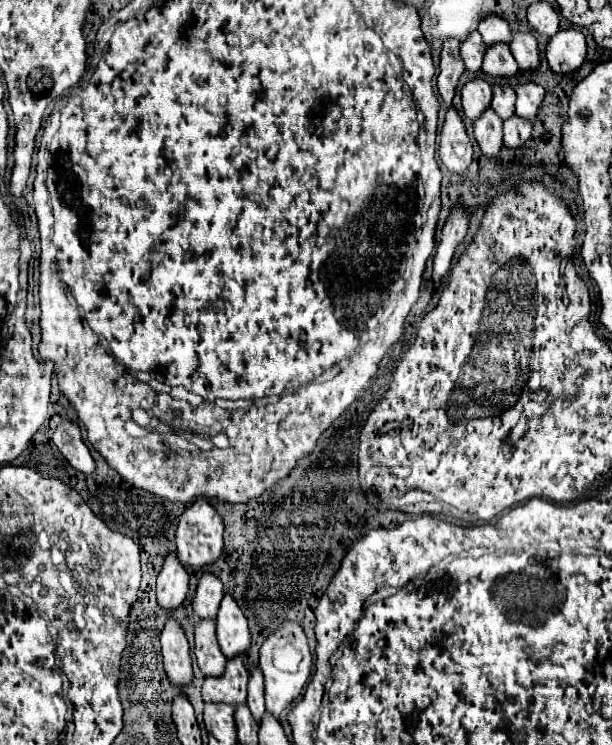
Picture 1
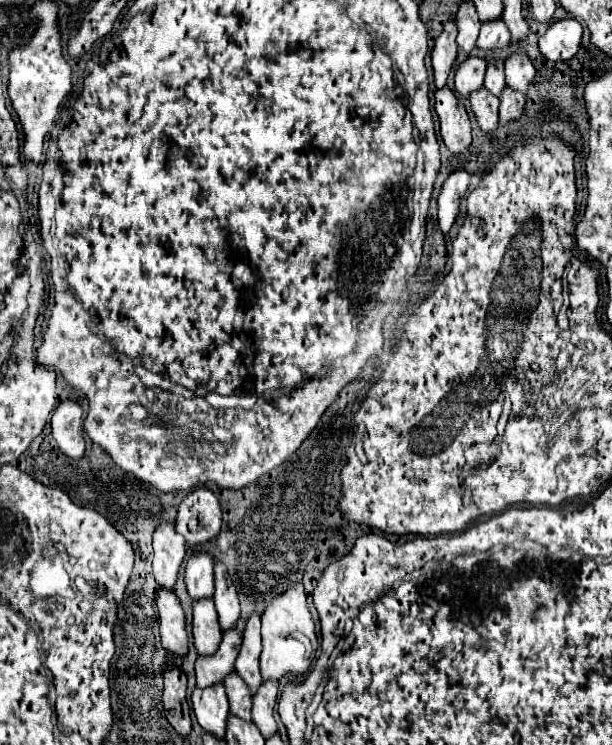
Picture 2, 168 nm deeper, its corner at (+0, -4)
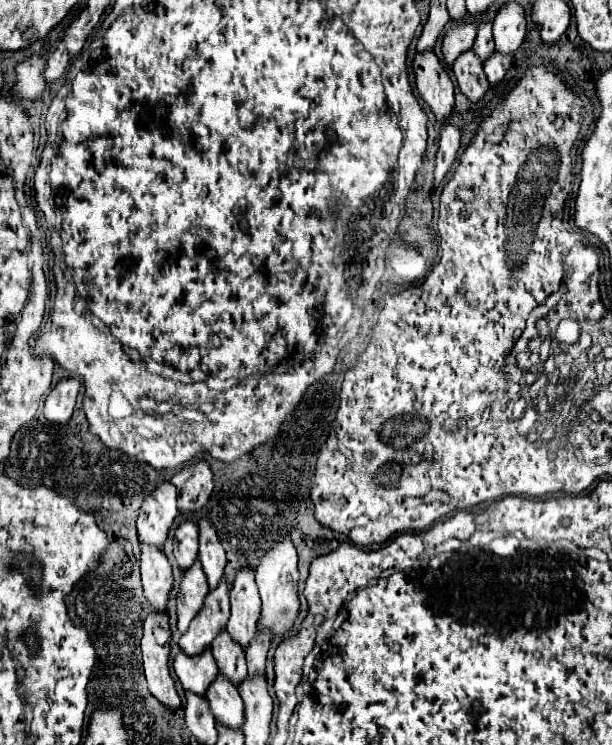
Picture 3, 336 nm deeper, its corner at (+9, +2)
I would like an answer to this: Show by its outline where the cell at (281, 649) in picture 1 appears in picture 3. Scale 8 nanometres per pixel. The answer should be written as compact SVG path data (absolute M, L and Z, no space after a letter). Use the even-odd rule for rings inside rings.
M283 535L281 541L277 541L273 547L265 551L257 565L257 585L259 585L259 595L263 601L263 611L261 611L261 625L269 627L273 631L273 637L283 635L291 629L299 601L297 601L297 551L287 535Z

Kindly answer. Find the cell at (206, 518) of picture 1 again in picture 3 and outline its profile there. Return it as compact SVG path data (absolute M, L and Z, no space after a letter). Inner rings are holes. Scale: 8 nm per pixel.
M195 461L183 469L179 469L171 483L179 491L179 511L199 511L207 505L213 491L213 473L207 461Z

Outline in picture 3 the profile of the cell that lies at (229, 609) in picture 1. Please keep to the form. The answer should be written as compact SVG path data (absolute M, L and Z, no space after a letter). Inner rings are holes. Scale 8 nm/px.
M203 517L199 523L199 559L203 563L203 571L207 575L209 587L215 589L223 577L225 569L225 549L217 537L217 531L209 517Z

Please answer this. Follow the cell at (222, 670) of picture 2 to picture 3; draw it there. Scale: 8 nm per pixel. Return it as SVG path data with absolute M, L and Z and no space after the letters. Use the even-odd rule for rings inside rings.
M223 577L221 583L207 593L205 607L201 607L201 611L193 617L193 623L189 623L187 631L181 635L179 647L187 655L199 655L209 647L217 631L221 631L227 621L229 621L229 583L227 577Z

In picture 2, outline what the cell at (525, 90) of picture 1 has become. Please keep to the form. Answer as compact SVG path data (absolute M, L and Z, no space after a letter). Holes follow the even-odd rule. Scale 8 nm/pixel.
M522 49L512 53L506 61L506 85L510 85L510 89L518 93L528 93L534 79L536 79L536 69L528 59L528 55Z

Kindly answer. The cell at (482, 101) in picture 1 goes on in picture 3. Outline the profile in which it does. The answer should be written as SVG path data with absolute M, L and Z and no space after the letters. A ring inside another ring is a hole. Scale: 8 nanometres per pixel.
M467 23L467 25L457 25L457 27L453 27L445 33L445 37L443 37L443 55L445 55L447 65L453 65L453 61L457 59L459 53L473 47L475 31L477 31L477 25Z

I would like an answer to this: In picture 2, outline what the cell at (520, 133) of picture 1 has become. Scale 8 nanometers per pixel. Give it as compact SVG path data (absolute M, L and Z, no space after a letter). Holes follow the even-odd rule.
M506 87L500 95L500 125L518 121L524 115L524 107L526 99L522 99L522 93L516 93Z

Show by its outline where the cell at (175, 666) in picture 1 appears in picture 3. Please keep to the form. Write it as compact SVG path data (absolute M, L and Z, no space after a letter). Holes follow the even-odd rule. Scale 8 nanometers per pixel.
M141 543L141 577L143 577L145 597L151 603L151 607L157 611L165 611L173 577L171 577L169 559L165 557L163 549L145 547Z

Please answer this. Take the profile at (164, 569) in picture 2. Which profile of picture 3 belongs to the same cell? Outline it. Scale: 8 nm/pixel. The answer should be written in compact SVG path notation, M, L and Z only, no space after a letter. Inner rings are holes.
M159 483L143 501L137 517L139 539L147 545L163 547L169 527L177 517L177 489L173 483Z

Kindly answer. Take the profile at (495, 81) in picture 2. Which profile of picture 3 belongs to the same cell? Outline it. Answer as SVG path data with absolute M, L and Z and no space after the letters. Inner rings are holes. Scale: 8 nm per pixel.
M483 21L479 27L477 27L477 37L475 37L475 45L473 49L477 51L477 55L481 59L487 59L493 49L495 49L495 43L493 43L493 31L491 31L491 21Z

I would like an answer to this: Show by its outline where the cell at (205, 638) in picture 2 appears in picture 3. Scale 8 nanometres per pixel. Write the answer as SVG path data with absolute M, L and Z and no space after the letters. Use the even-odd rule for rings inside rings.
M197 559L197 563L193 563L189 571L183 571L181 589L177 593L177 627L181 633L187 631L191 619L203 607L203 599L207 591L209 591L209 585L201 569L201 563Z

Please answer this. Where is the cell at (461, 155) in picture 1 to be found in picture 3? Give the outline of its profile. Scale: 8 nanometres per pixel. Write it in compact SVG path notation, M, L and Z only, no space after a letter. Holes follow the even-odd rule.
M417 51L413 59L415 85L421 99L431 107L437 121L445 121L453 111L453 81L433 51Z

